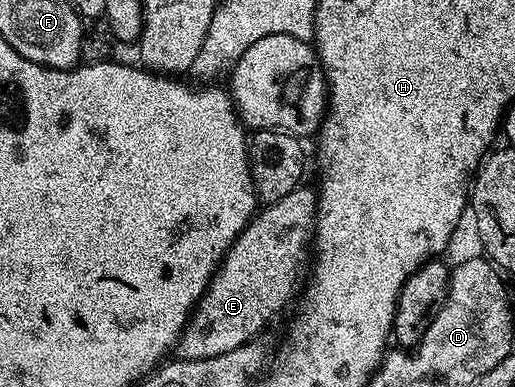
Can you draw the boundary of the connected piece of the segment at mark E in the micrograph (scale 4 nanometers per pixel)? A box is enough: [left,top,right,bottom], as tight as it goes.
[175,187,317,360]

